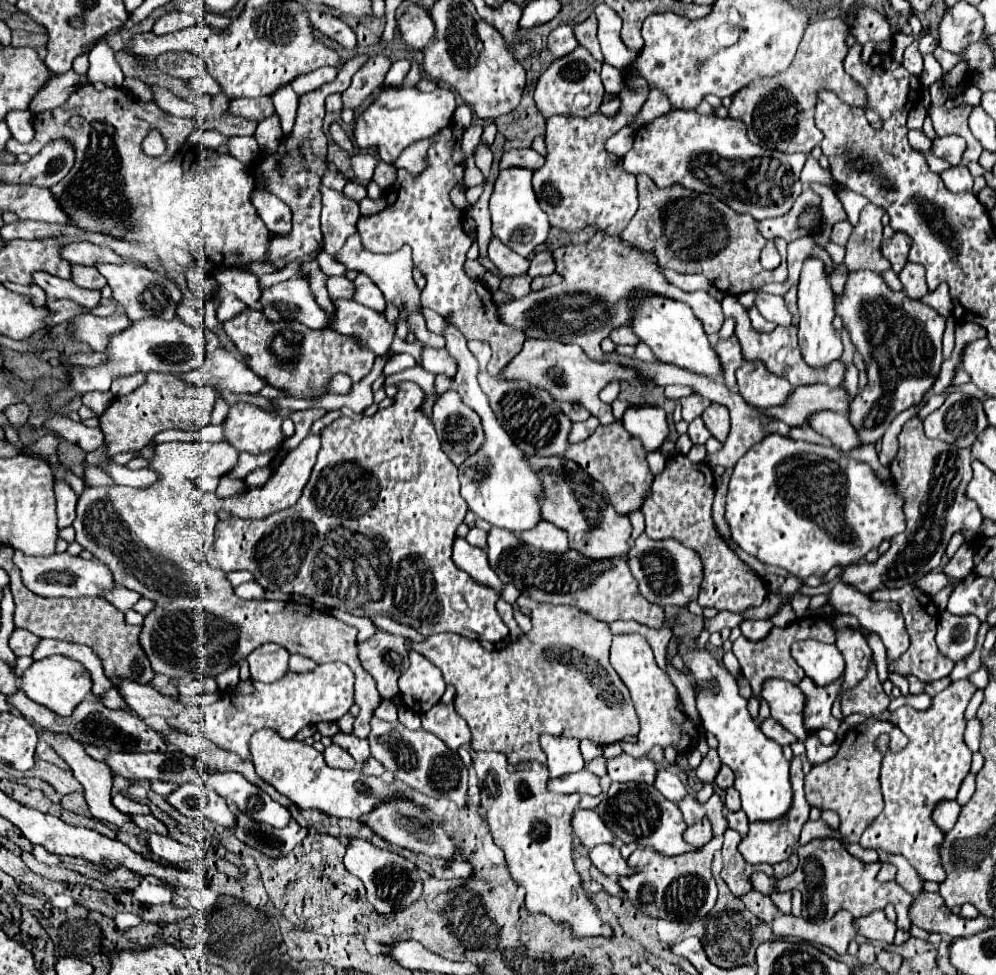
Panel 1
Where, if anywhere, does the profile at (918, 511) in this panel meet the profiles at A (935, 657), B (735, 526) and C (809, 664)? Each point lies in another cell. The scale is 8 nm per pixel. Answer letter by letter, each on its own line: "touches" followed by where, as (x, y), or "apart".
A: touches (892, 588)
B: touches (902, 507)
C: apart

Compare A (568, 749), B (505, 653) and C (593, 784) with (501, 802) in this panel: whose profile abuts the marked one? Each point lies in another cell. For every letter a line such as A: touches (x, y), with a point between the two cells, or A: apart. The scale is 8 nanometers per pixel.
A: touches (547, 770)
B: touches (497, 751)
C: touches (560, 792)

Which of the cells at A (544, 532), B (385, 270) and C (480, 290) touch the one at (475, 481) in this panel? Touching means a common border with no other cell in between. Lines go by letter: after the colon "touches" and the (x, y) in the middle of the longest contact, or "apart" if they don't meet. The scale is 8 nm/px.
A: touches (531, 528)
B: touches (444, 340)
C: touches (458, 329)

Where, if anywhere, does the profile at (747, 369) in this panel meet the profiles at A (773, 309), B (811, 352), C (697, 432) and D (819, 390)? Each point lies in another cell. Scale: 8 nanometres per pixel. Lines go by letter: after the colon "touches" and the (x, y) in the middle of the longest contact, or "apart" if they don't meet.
A: apart
B: apart
C: apart
D: touches (779, 405)

